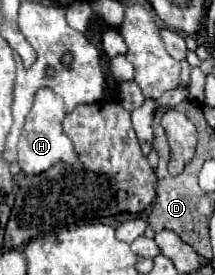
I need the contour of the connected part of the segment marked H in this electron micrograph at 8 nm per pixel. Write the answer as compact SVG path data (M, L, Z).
M40 89L36 93L34 107L30 115L26 117L26 125L22 129L20 141L18 141L18 165L26 175L40 175L54 167L56 163L68 163L74 165L78 161L78 151L74 149L72 141L64 135L60 119L64 119L64 101L50 89Z

